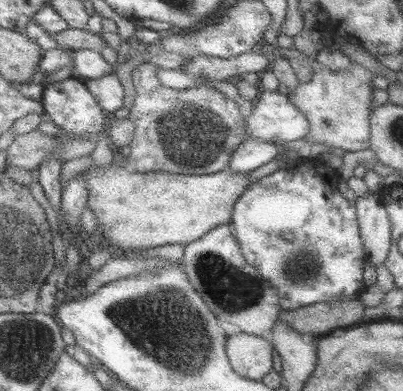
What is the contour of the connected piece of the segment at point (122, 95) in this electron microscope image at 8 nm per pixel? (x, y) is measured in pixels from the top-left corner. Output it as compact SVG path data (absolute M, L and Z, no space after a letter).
M117 72L109 73L100 79L85 79L88 87L98 98L106 112L118 113L126 103L126 87Z

